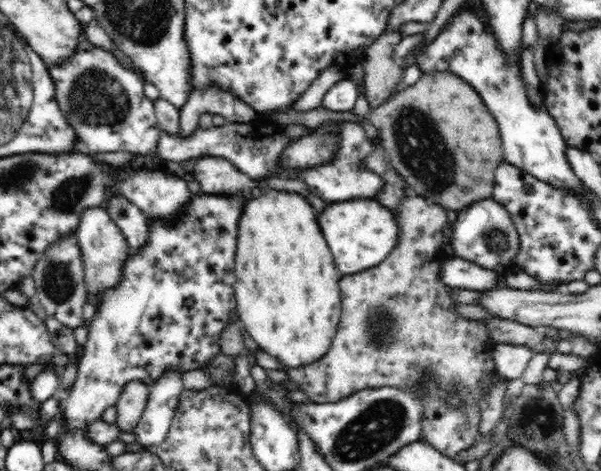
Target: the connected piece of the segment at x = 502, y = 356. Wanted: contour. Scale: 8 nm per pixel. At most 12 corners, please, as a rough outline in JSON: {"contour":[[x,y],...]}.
{"contour":[[495,343],[496,373],[509,380],[526,370],[535,350]]}

